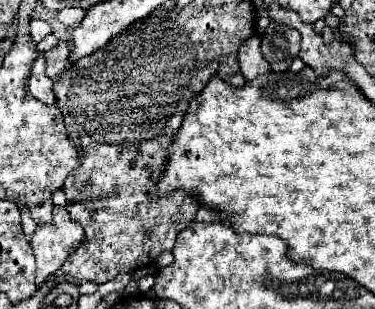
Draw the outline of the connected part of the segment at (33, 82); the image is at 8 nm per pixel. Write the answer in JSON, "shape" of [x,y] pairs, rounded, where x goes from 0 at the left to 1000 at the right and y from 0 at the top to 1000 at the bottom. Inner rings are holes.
{"shape":[[[107,178],[91,210],[85,210],[85,243],[75,256],[75,294],[117,327],[123,340],[144,340],[149,333],[149,314],[144,314],[144,294],[139,294],[139,256],[123,243],[123,217],[117,217],[117,184]]]}

